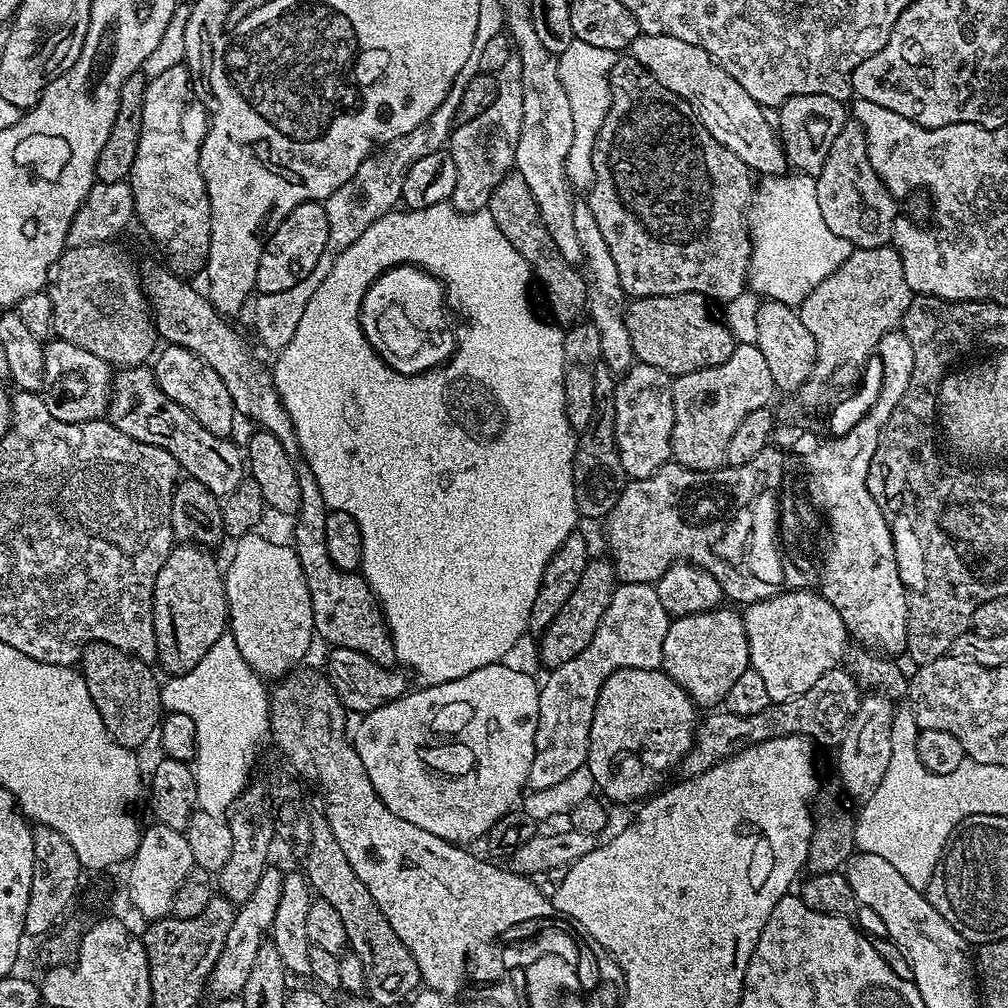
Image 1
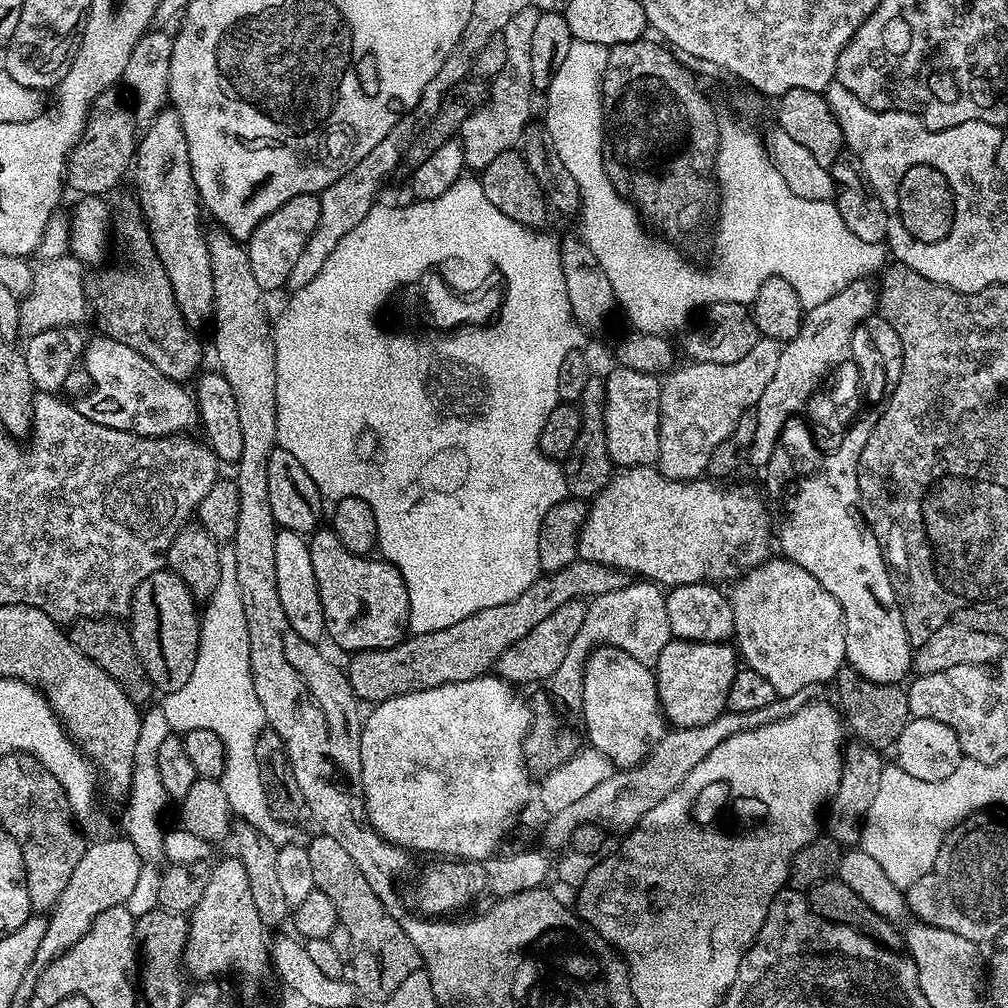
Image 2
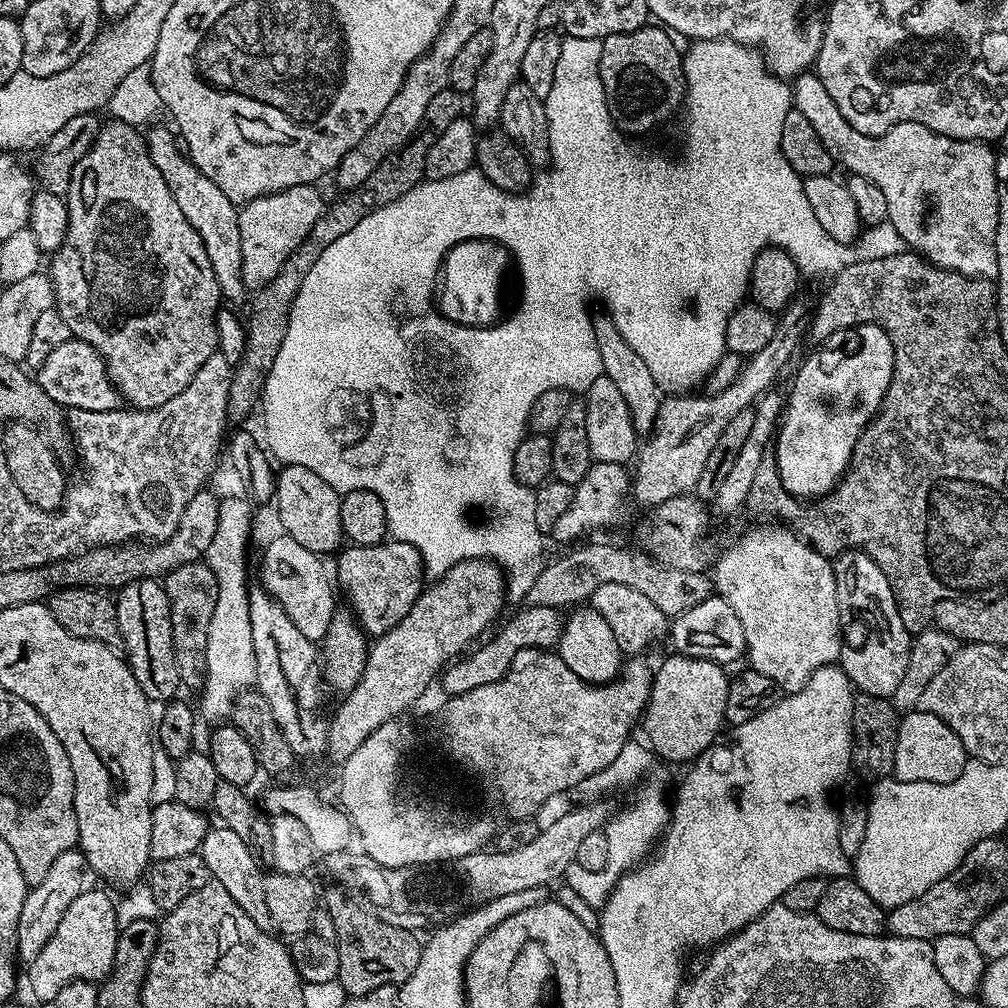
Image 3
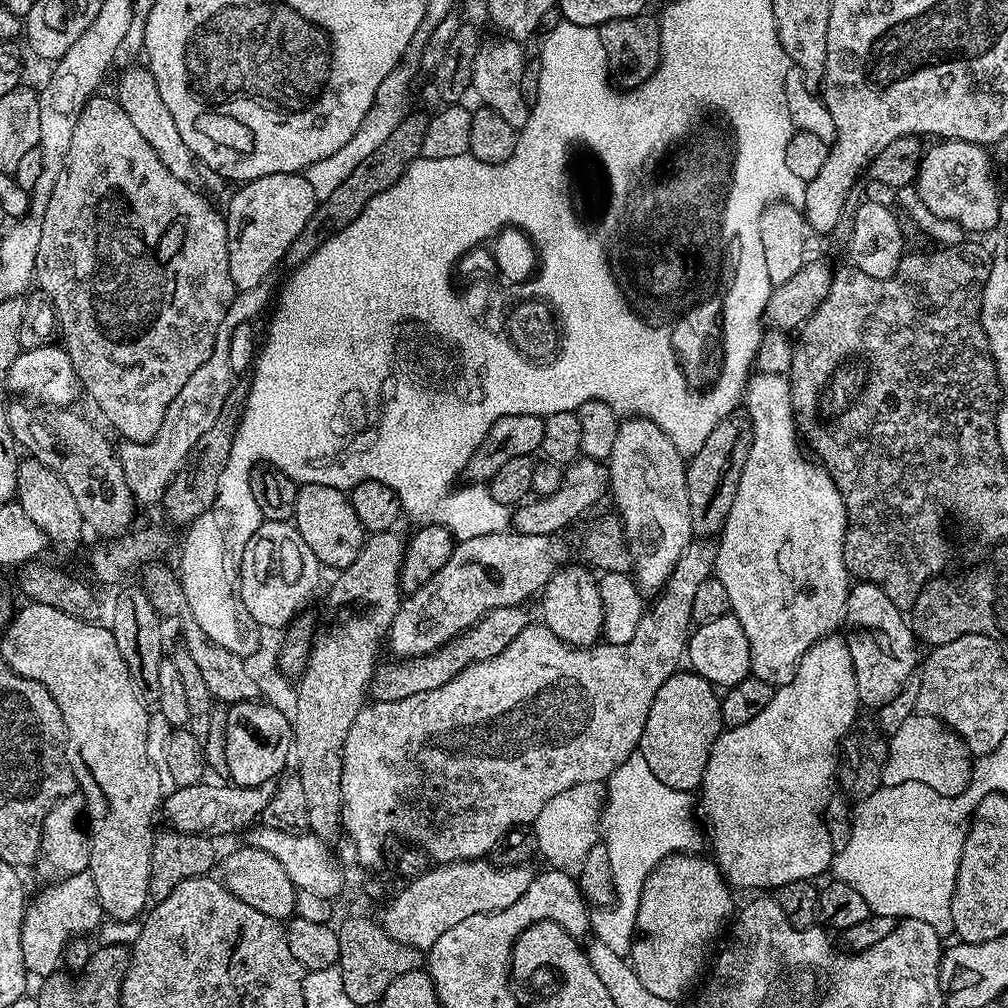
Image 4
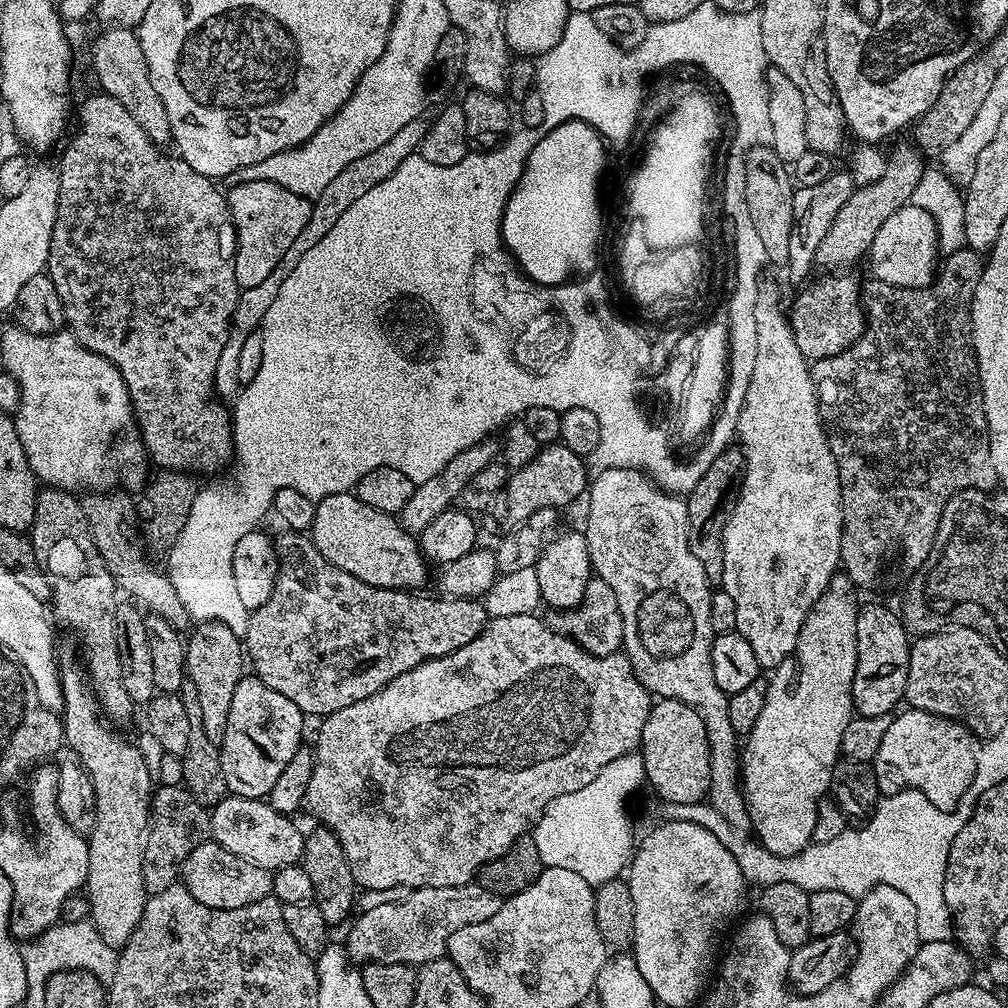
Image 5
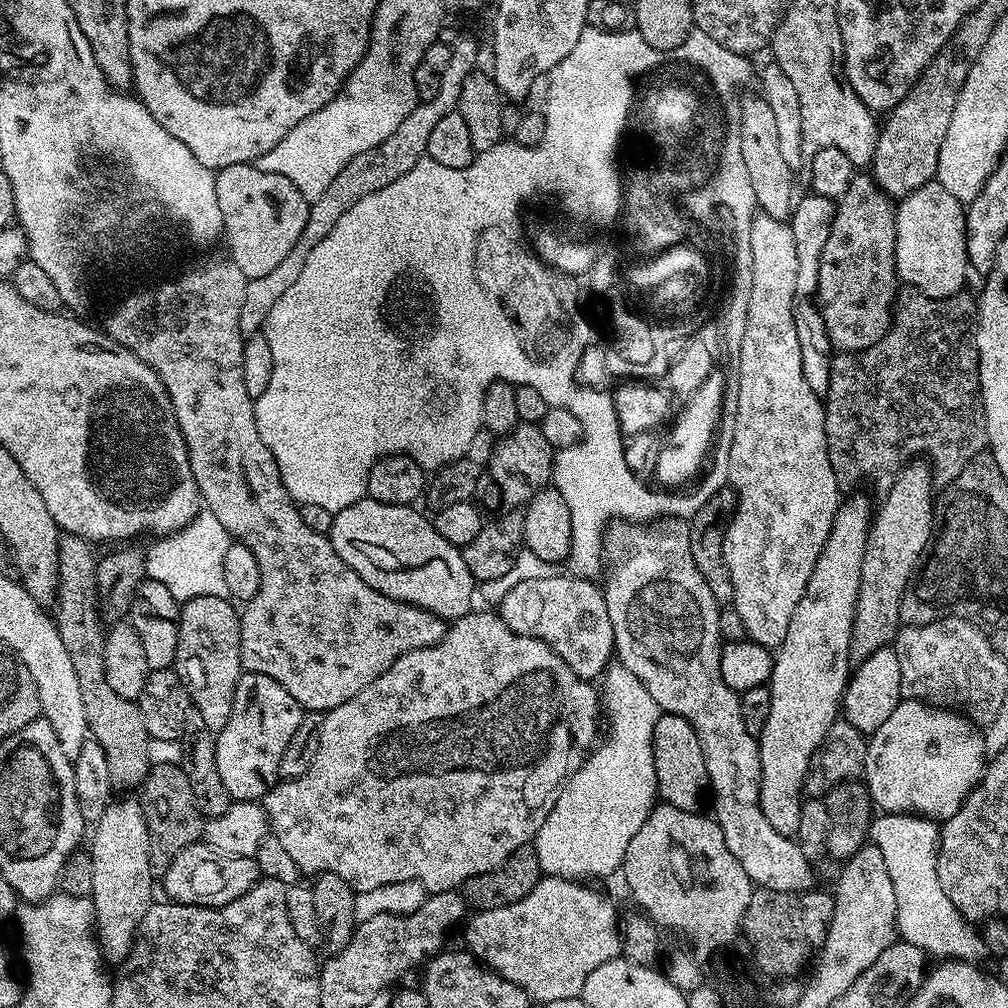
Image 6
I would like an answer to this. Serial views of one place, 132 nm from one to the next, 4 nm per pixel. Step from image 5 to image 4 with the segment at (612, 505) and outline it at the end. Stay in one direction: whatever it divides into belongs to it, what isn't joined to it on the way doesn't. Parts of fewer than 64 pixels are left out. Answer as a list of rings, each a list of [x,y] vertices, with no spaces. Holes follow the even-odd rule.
[[[633,415],[621,419],[618,426],[618,438],[614,438],[614,450],[610,450],[608,459],[608,478],[610,481],[610,500],[616,503],[615,511],[624,526],[624,543],[629,557],[636,559],[634,579],[641,589],[663,589],[672,579],[676,563],[694,538],[690,522],[690,498],[686,486],[686,460],[680,451],[666,438],[666,434],[652,420]]]

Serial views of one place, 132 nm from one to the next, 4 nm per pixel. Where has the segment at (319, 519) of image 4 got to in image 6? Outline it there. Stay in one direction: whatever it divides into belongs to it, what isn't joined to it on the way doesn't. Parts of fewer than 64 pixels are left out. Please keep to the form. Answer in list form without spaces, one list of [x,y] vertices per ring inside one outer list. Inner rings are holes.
[[[371,498],[354,502],[354,506],[346,506],[346,510],[335,513],[332,517],[332,528],[327,532],[338,558],[366,586],[374,586],[382,594],[394,598],[398,602],[406,602],[418,606],[422,610],[430,610],[438,614],[446,622],[462,618],[467,612],[473,611],[472,586],[474,579],[463,560],[461,549],[455,548],[432,525],[431,519],[420,512],[415,512],[415,507],[406,504],[387,504]]]

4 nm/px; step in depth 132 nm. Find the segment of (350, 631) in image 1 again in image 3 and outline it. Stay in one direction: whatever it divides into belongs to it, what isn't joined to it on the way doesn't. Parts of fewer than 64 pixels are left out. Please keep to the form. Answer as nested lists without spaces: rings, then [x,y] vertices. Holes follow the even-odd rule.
[[[388,538],[374,546],[348,546],[336,558],[335,583],[342,596],[344,591],[356,623],[372,638],[386,634],[410,614],[410,608],[426,587],[424,563],[410,542]]]

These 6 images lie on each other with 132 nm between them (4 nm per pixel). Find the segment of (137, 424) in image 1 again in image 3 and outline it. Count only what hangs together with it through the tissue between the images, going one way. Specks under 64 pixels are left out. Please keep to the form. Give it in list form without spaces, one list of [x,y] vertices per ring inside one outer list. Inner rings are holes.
[[[78,339],[62,342],[62,346],[51,352],[42,362],[42,366],[35,369],[34,378],[46,390],[46,394],[61,409],[94,410],[95,412],[115,412],[121,407],[120,391],[112,385],[104,360],[86,342]]]

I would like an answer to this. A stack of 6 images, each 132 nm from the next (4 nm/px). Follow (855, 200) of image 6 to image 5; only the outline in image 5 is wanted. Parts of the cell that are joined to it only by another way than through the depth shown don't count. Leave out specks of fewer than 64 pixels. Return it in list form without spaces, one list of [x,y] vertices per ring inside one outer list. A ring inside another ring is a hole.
[[[824,274],[821,280],[813,279],[812,288],[799,289],[796,301],[790,308],[790,323],[794,342],[802,350],[804,359],[811,362],[842,354],[858,338],[866,327],[866,312],[862,307],[862,284],[852,274]]]

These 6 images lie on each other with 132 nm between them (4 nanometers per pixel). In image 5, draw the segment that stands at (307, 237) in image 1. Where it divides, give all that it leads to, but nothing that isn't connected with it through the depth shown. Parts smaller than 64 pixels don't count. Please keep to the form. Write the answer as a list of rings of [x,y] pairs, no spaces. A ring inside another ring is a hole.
[[[242,182],[227,193],[228,213],[236,227],[236,261],[234,278],[240,289],[258,286],[270,278],[270,270],[282,262],[282,254],[294,246],[294,238],[302,234],[302,226],[310,222],[312,205],[298,194],[290,194],[286,186],[274,182]]]

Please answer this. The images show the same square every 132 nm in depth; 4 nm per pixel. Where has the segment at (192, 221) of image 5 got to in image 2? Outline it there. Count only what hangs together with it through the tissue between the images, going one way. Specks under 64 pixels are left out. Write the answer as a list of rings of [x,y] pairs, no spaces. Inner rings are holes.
[[[139,211],[124,212],[117,220],[115,217],[114,244],[120,247],[120,256],[124,261],[117,268],[101,267],[101,272],[86,284],[94,320],[96,316],[100,323],[99,331],[138,350],[138,354],[154,362],[166,378],[191,381],[201,371],[197,333],[182,318],[176,301],[176,289],[170,286],[170,278],[166,278],[166,270],[154,250]]]

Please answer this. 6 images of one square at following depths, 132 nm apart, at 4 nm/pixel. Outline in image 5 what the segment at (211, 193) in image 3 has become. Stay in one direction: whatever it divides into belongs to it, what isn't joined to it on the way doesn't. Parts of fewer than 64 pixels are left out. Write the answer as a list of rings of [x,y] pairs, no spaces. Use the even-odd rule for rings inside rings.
[[[109,27],[92,44],[92,72],[100,83],[99,91],[103,95],[122,102],[122,106],[146,130],[146,134],[157,146],[167,145],[170,140],[170,118],[154,82],[150,82],[150,66],[146,66],[146,54],[142,54],[142,42],[131,28]]]

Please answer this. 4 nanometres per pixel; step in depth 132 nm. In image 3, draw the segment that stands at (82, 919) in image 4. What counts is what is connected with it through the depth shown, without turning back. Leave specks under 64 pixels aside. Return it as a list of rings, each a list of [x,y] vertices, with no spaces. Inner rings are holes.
[[[85,890],[66,906],[66,914],[62,914],[62,922],[58,922],[58,930],[44,946],[38,950],[38,956],[27,961],[28,988],[36,1000],[50,1002],[62,990],[62,986],[68,986],[77,982],[100,982],[112,972],[112,963],[116,961],[116,943],[120,937],[122,925],[116,921],[116,900],[108,897],[104,892],[91,892]]]

